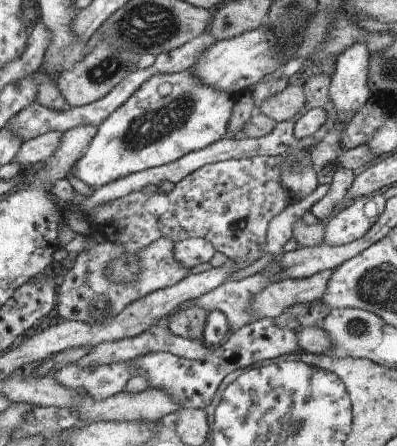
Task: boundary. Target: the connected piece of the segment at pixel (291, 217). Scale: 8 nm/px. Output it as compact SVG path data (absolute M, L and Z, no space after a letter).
M318 184L316 191L307 197L307 201L300 200L295 204L290 204L288 209L285 209L280 216L269 224L267 252L272 254L276 261L284 257L283 245L292 237L295 222L300 218L308 218L307 210L326 196L329 190L330 185Z

